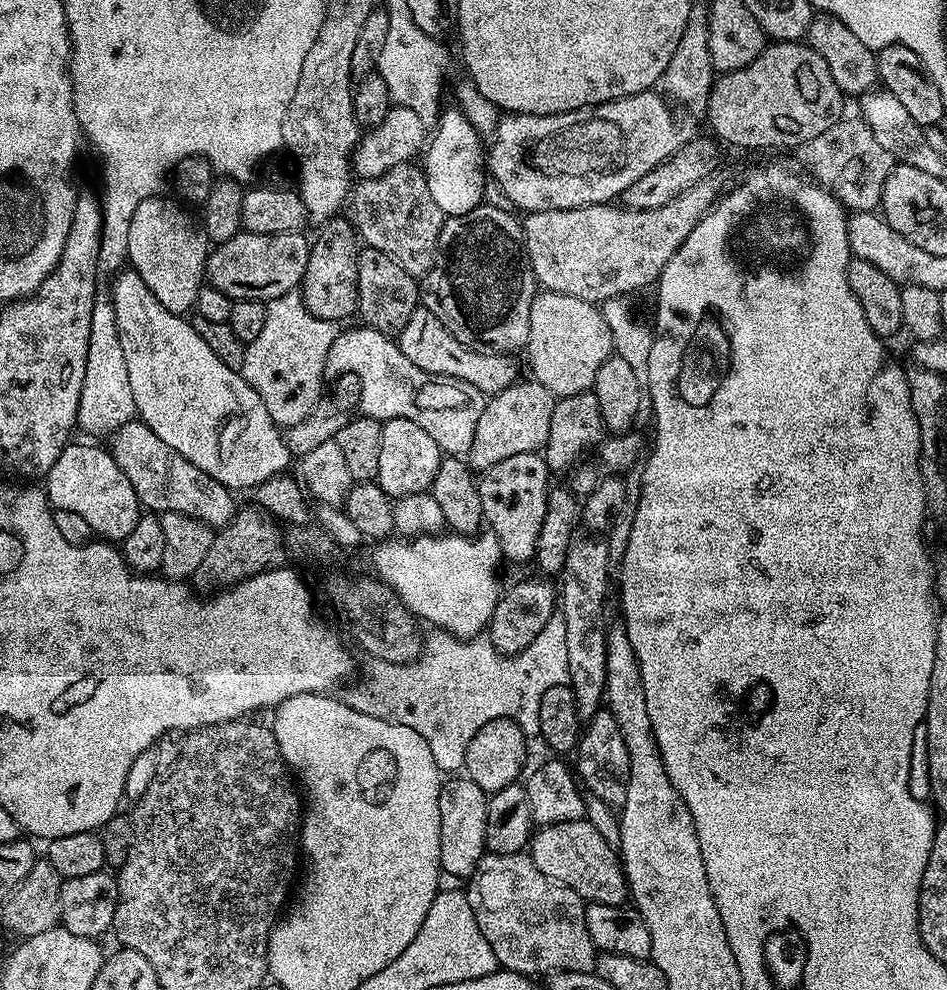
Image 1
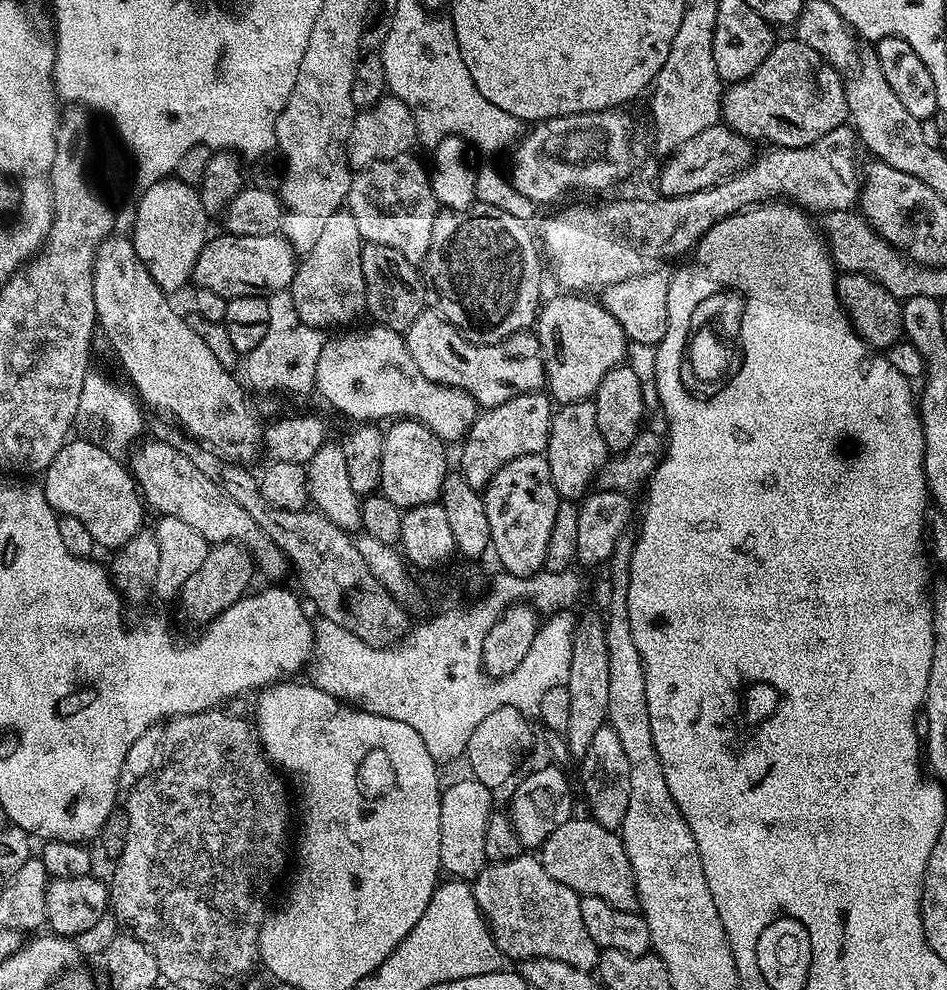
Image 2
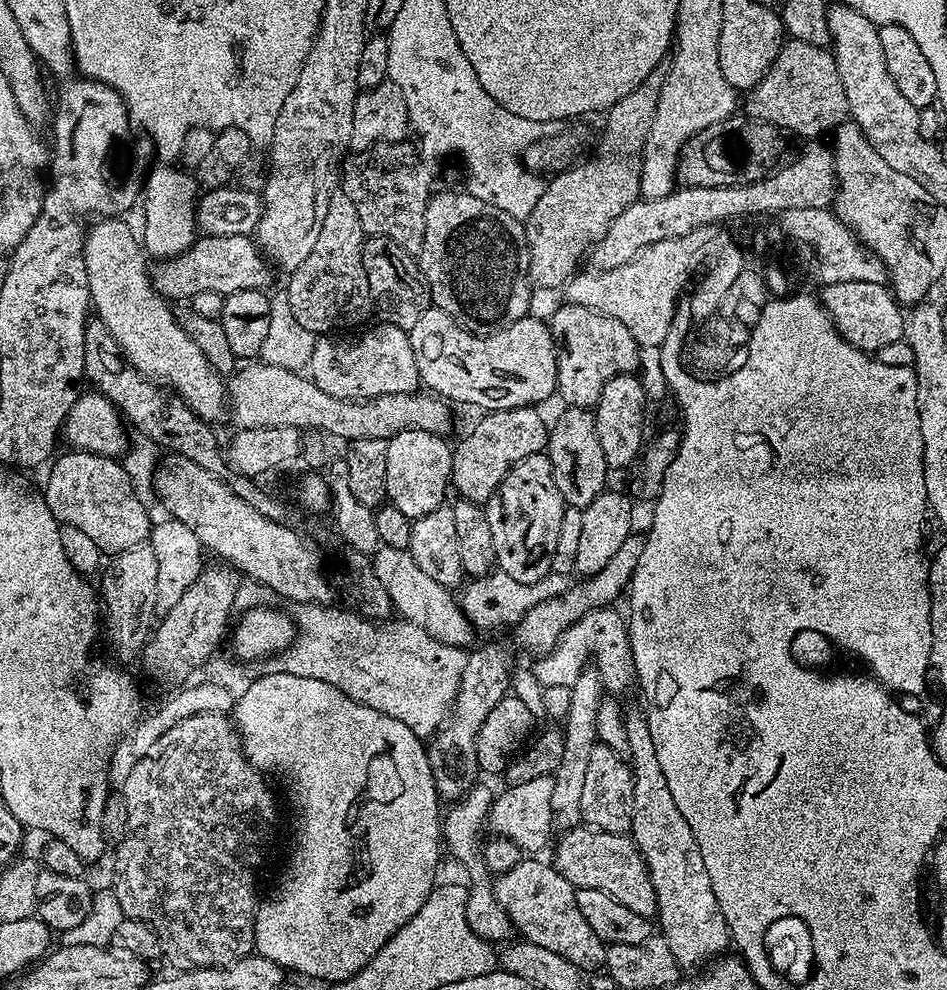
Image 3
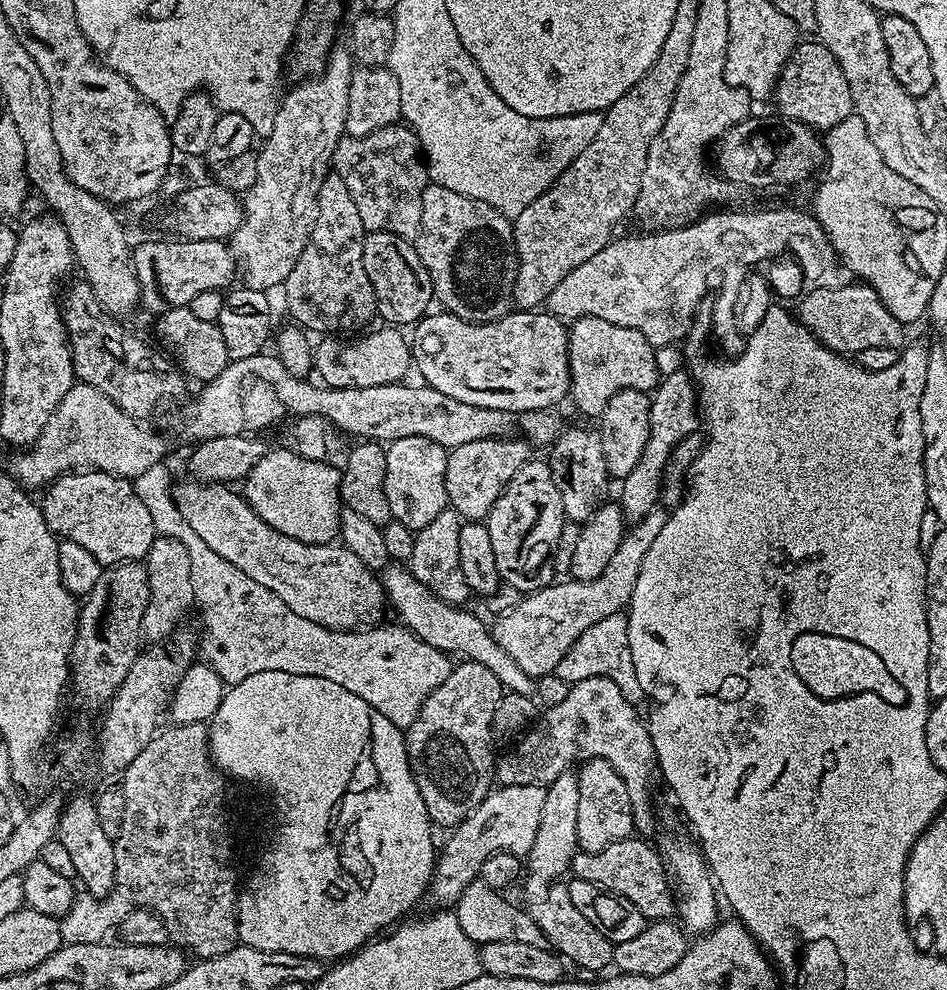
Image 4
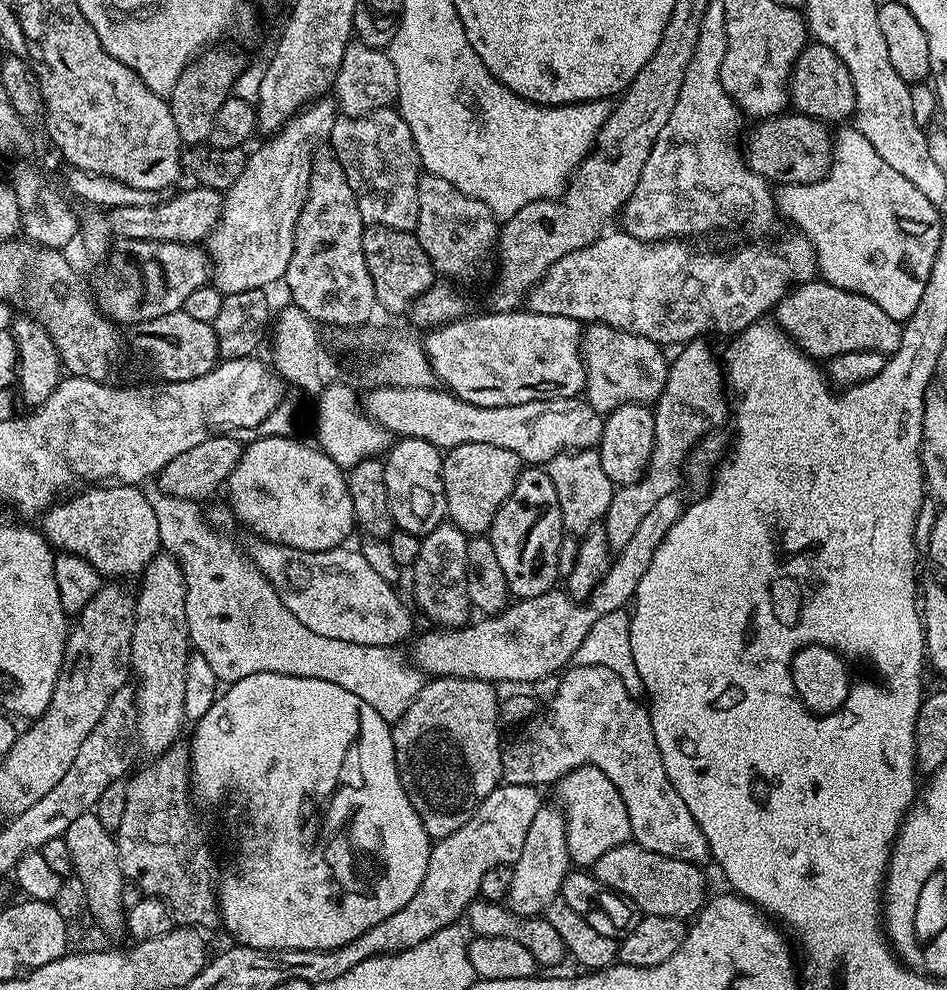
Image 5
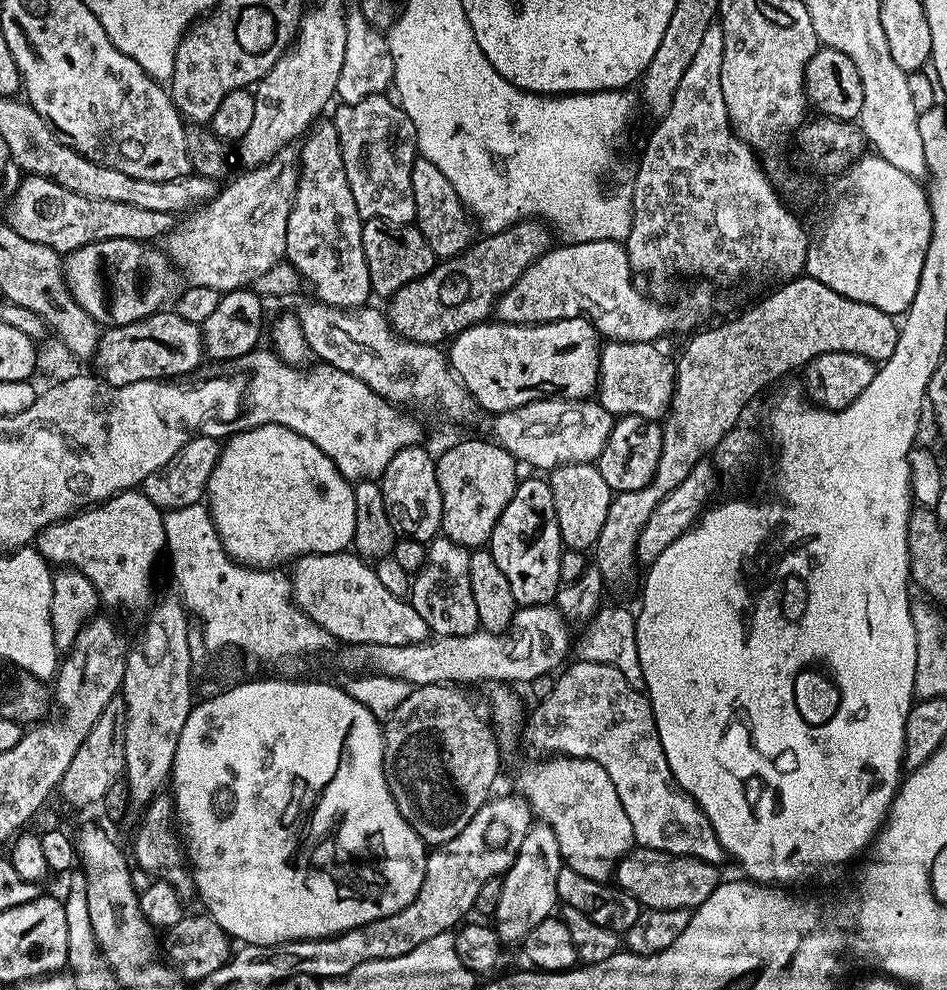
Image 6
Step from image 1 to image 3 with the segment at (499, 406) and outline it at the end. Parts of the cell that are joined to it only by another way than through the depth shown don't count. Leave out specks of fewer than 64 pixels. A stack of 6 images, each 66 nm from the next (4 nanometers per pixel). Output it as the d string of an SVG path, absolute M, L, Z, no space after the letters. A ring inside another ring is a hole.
M536 406L507 408L501 412L488 412L472 428L469 436L455 441L452 450L452 482L455 495L472 504L487 505L498 490L506 474L514 464L522 462L530 454L545 451L548 446L549 425L540 417L541 409Z

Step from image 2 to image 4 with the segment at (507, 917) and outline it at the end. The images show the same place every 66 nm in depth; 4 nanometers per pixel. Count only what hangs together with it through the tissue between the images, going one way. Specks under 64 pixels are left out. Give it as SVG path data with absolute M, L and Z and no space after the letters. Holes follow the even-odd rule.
M553 882L543 889L544 897L530 908L534 922L538 924L538 930L542 930L544 939L551 951L559 954L569 965L577 964L585 968L585 973L600 974L604 967L612 964L613 945L579 912L570 899L570 890L567 883Z

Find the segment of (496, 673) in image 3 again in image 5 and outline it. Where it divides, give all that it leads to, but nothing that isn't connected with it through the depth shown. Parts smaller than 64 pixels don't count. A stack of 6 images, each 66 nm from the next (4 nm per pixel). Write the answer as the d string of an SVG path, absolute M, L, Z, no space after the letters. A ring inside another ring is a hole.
M442 676L432 678L424 685L424 689L416 695L414 702L410 702L410 706L406 710L406 714L402 714L402 718L398 718L392 724L392 737L394 738L394 758L396 759L396 769L400 775L402 786L406 790L406 794L410 798L410 802L414 806L414 810L418 810L418 818L422 818L425 830L428 831L429 837L439 838L441 836L449 836L454 834L454 830L458 830L464 825L473 812L476 811L482 801L492 793L501 783L502 777L502 739L500 740L501 719L501 697L496 697L495 683L487 680L463 680L461 676Z

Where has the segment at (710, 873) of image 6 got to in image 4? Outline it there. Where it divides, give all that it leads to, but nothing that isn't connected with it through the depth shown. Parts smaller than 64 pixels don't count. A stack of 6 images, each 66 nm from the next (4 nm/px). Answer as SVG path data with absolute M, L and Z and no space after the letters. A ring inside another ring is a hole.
M629 838L606 846L606 850L577 851L572 858L571 875L577 880L594 882L594 886L634 902L634 906L642 910L645 921L671 920L678 912L674 885L659 851L648 843L644 838Z

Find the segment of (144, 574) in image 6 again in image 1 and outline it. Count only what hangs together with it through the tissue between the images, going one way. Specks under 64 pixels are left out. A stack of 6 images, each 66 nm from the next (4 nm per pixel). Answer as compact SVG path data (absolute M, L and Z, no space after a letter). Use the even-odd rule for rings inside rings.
M69 442L62 454L58 454L58 462L50 466L46 491L53 509L61 508L78 514L97 537L108 542L124 541L126 534L138 526L138 518L142 515L142 505L134 494L134 486L130 486L130 478L122 474L107 447L95 448L92 444Z

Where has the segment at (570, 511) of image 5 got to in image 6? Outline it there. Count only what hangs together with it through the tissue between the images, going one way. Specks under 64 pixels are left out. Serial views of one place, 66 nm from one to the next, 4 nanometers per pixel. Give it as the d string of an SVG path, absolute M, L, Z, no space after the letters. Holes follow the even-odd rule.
M595 463L560 464L551 469L547 482L554 494L561 545L582 553L595 549L598 534L602 534L602 526L606 526L606 513L614 495L612 488L606 486L606 478L602 478L599 467Z

